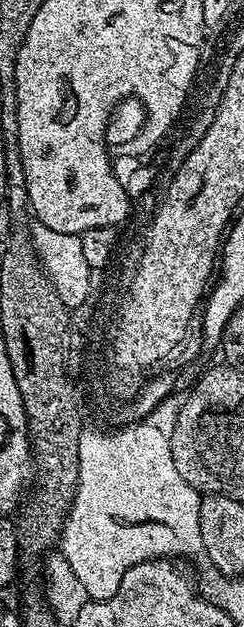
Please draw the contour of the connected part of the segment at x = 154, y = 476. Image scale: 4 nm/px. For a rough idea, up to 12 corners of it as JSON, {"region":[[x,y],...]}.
{"region":[[166,429],[79,434],[61,525],[89,600],[200,557],[202,493]]}

